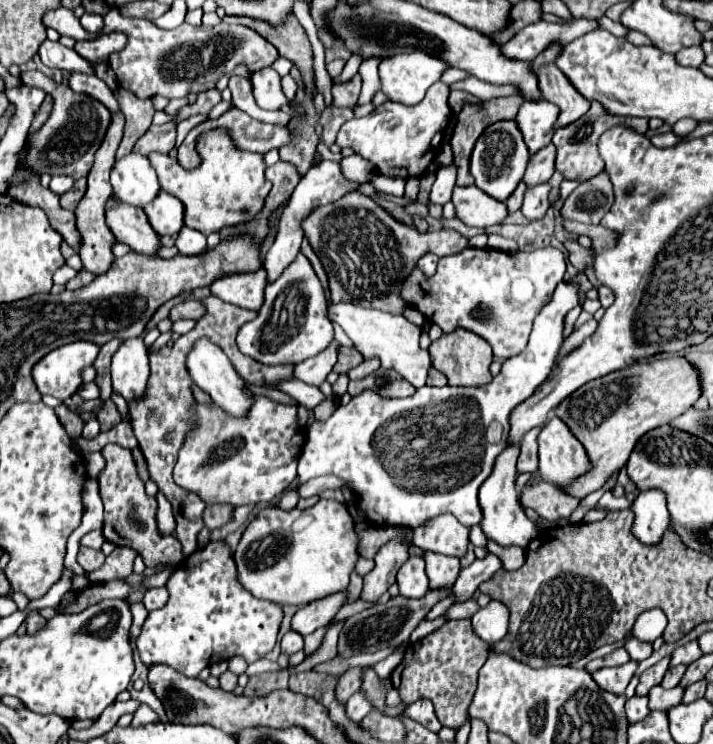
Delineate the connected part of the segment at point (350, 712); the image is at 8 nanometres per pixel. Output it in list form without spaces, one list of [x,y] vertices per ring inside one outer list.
[[[357,691],[357,693],[345,703],[345,715],[347,715],[347,719],[353,721],[353,723],[361,721],[361,719],[363,719],[363,713],[367,713],[367,711],[371,711],[371,709],[373,709],[373,707],[371,707],[371,703],[365,699],[363,691]]]

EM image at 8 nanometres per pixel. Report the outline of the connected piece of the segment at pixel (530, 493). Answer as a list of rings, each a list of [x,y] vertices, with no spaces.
[[[537,481],[531,487],[523,487],[523,505],[531,507],[545,521],[559,521],[569,517],[581,499],[569,497],[555,485],[547,485],[545,481]]]

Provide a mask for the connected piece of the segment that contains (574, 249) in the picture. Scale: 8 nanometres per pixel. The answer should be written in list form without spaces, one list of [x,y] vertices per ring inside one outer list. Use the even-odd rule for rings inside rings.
[[[571,239],[565,241],[563,245],[565,245],[565,249],[569,251],[569,261],[571,261],[571,265],[573,265],[575,269],[583,271],[585,265],[593,263],[593,251],[591,251],[591,249],[583,249],[577,241],[571,241]]]

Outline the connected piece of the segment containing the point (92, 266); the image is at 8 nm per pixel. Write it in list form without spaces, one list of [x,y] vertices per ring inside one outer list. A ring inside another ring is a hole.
[[[121,111],[117,113],[111,113],[111,125],[107,129],[107,135],[101,143],[101,147],[97,149],[95,153],[95,163],[93,163],[93,169],[87,177],[87,191],[81,199],[81,203],[77,205],[75,209],[75,217],[77,217],[77,229],[81,233],[81,247],[79,247],[79,255],[81,255],[81,261],[83,261],[83,267],[95,275],[103,275],[107,273],[107,269],[111,267],[111,261],[115,261],[115,255],[113,255],[113,245],[117,243],[113,233],[107,229],[107,223],[105,223],[105,201],[107,197],[111,197],[111,183],[109,183],[109,171],[111,171],[111,165],[115,161],[115,151],[121,143],[121,137],[123,137],[123,125],[125,125],[125,117]]]

